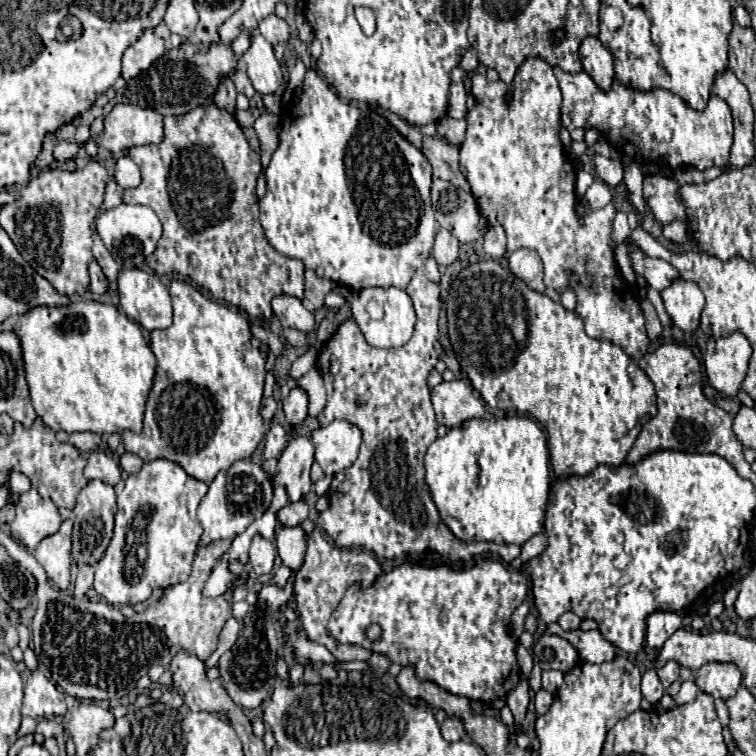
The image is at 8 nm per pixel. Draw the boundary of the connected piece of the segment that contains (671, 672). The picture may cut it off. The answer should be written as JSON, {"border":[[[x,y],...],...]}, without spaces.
{"border":[[[668,662],[664,668],[658,670],[658,676],[660,676],[664,688],[668,688],[674,680],[678,680],[678,674],[680,674],[680,666],[676,662]]]}

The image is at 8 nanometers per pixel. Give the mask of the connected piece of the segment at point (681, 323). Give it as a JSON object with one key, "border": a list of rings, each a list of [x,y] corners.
{"border":[[[678,278],[660,292],[664,308],[670,320],[684,332],[694,332],[700,324],[700,312],[704,308],[704,294],[698,284]]]}

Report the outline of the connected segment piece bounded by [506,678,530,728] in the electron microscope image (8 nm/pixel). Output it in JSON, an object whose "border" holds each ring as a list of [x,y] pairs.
{"border":[[[522,678],[518,682],[518,686],[508,692],[508,706],[516,718],[516,728],[520,728],[520,722],[524,720],[524,714],[526,714],[526,708],[528,708],[528,702],[530,702],[530,696],[528,696],[528,682]]]}

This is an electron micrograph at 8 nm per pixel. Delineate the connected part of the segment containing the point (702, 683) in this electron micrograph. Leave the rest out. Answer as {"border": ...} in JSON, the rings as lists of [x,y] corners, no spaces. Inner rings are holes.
{"border":[[[710,662],[696,672],[696,684],[702,692],[714,698],[730,698],[742,684],[742,674],[736,664]]]}

